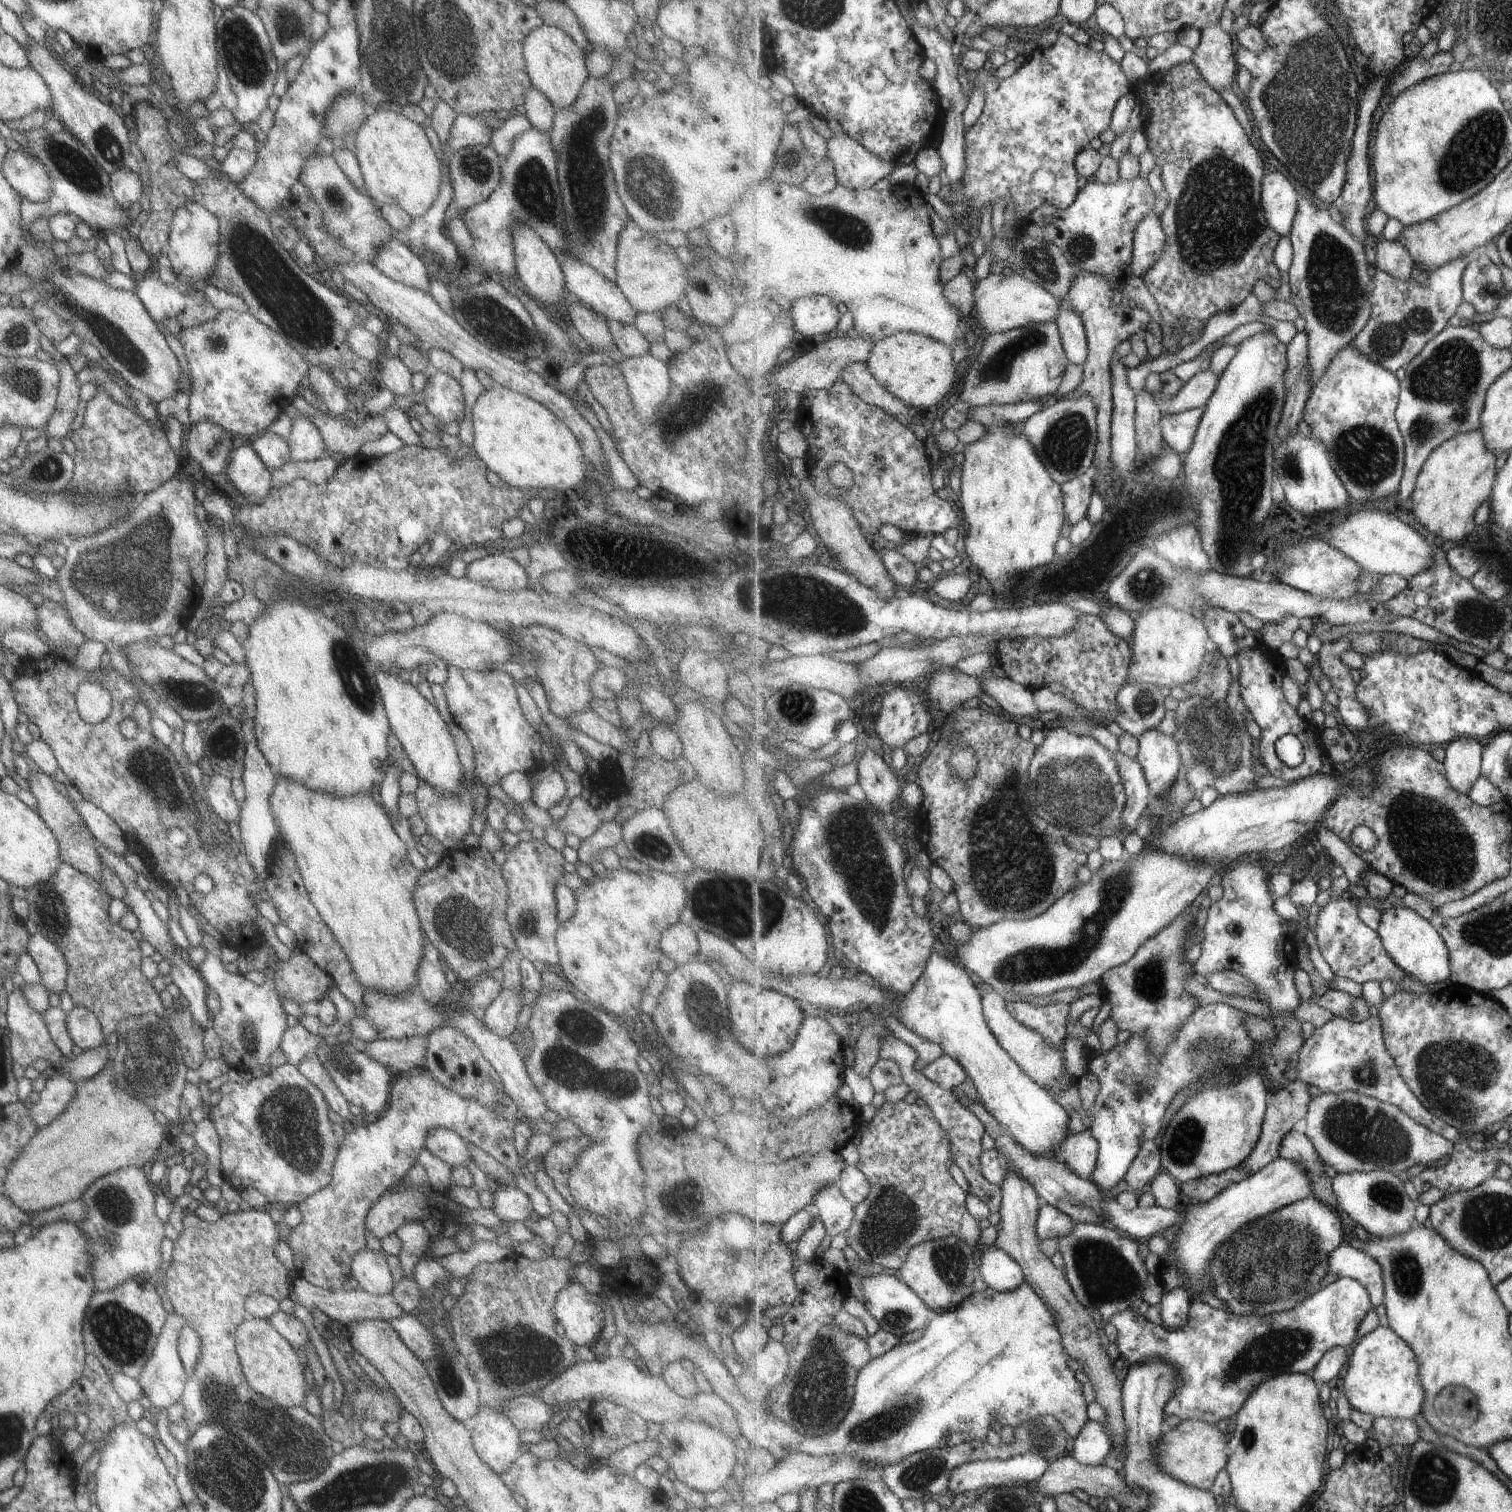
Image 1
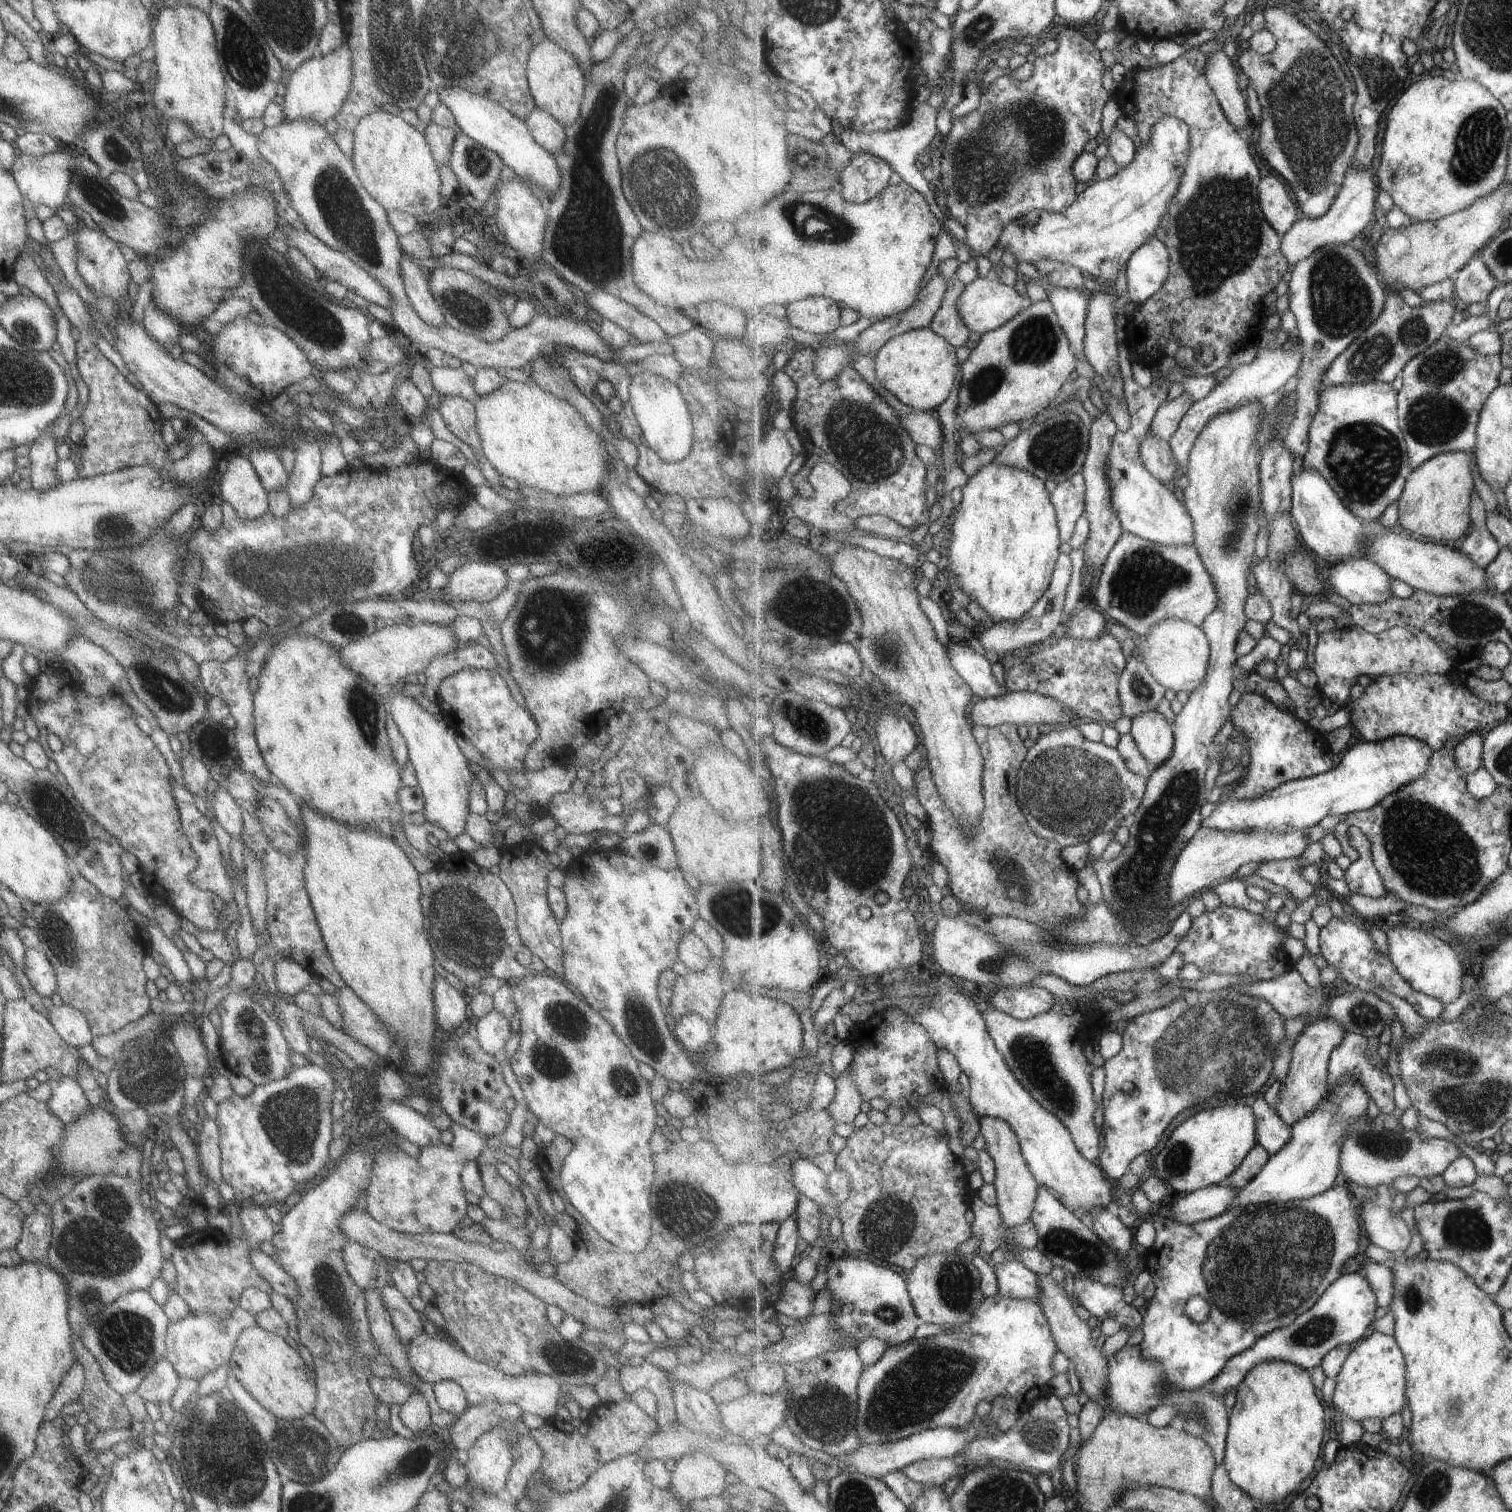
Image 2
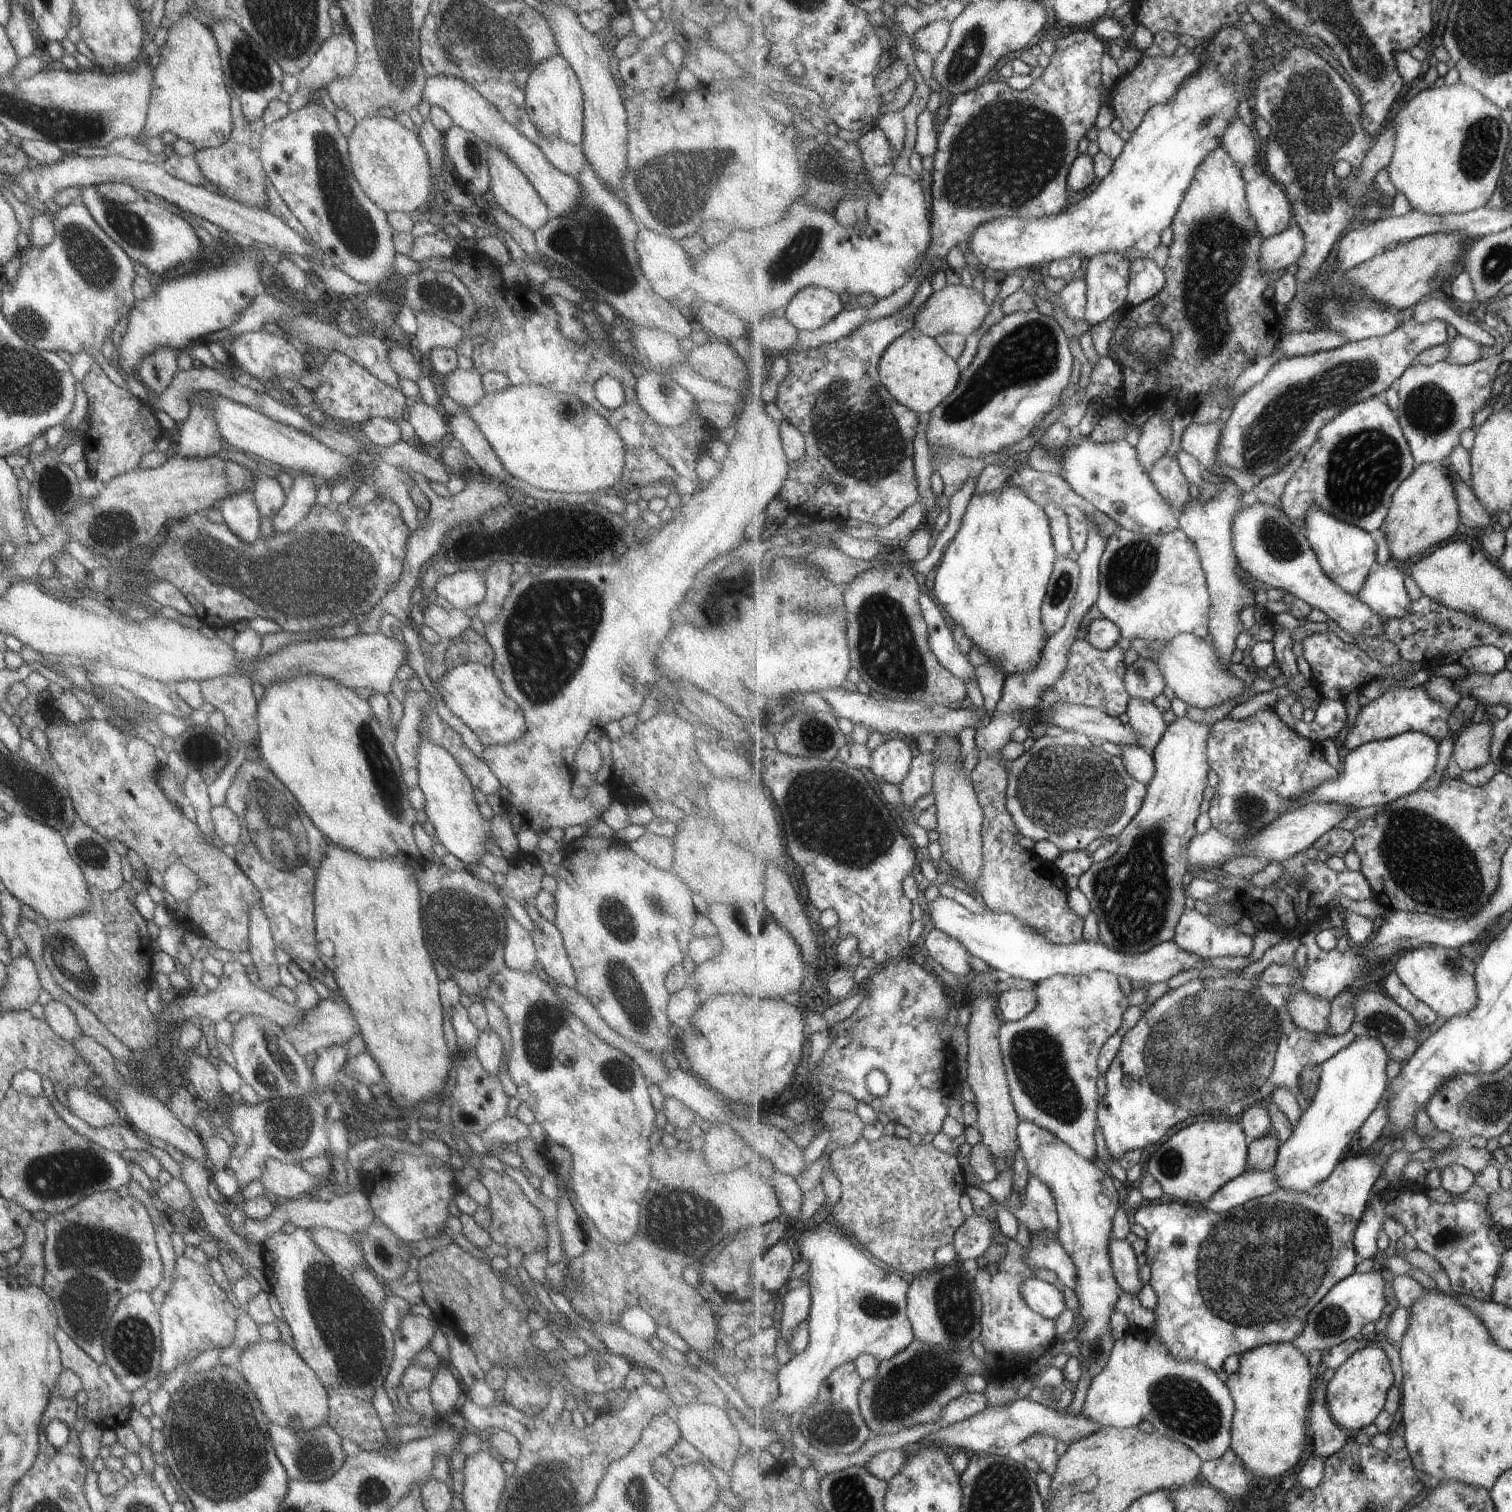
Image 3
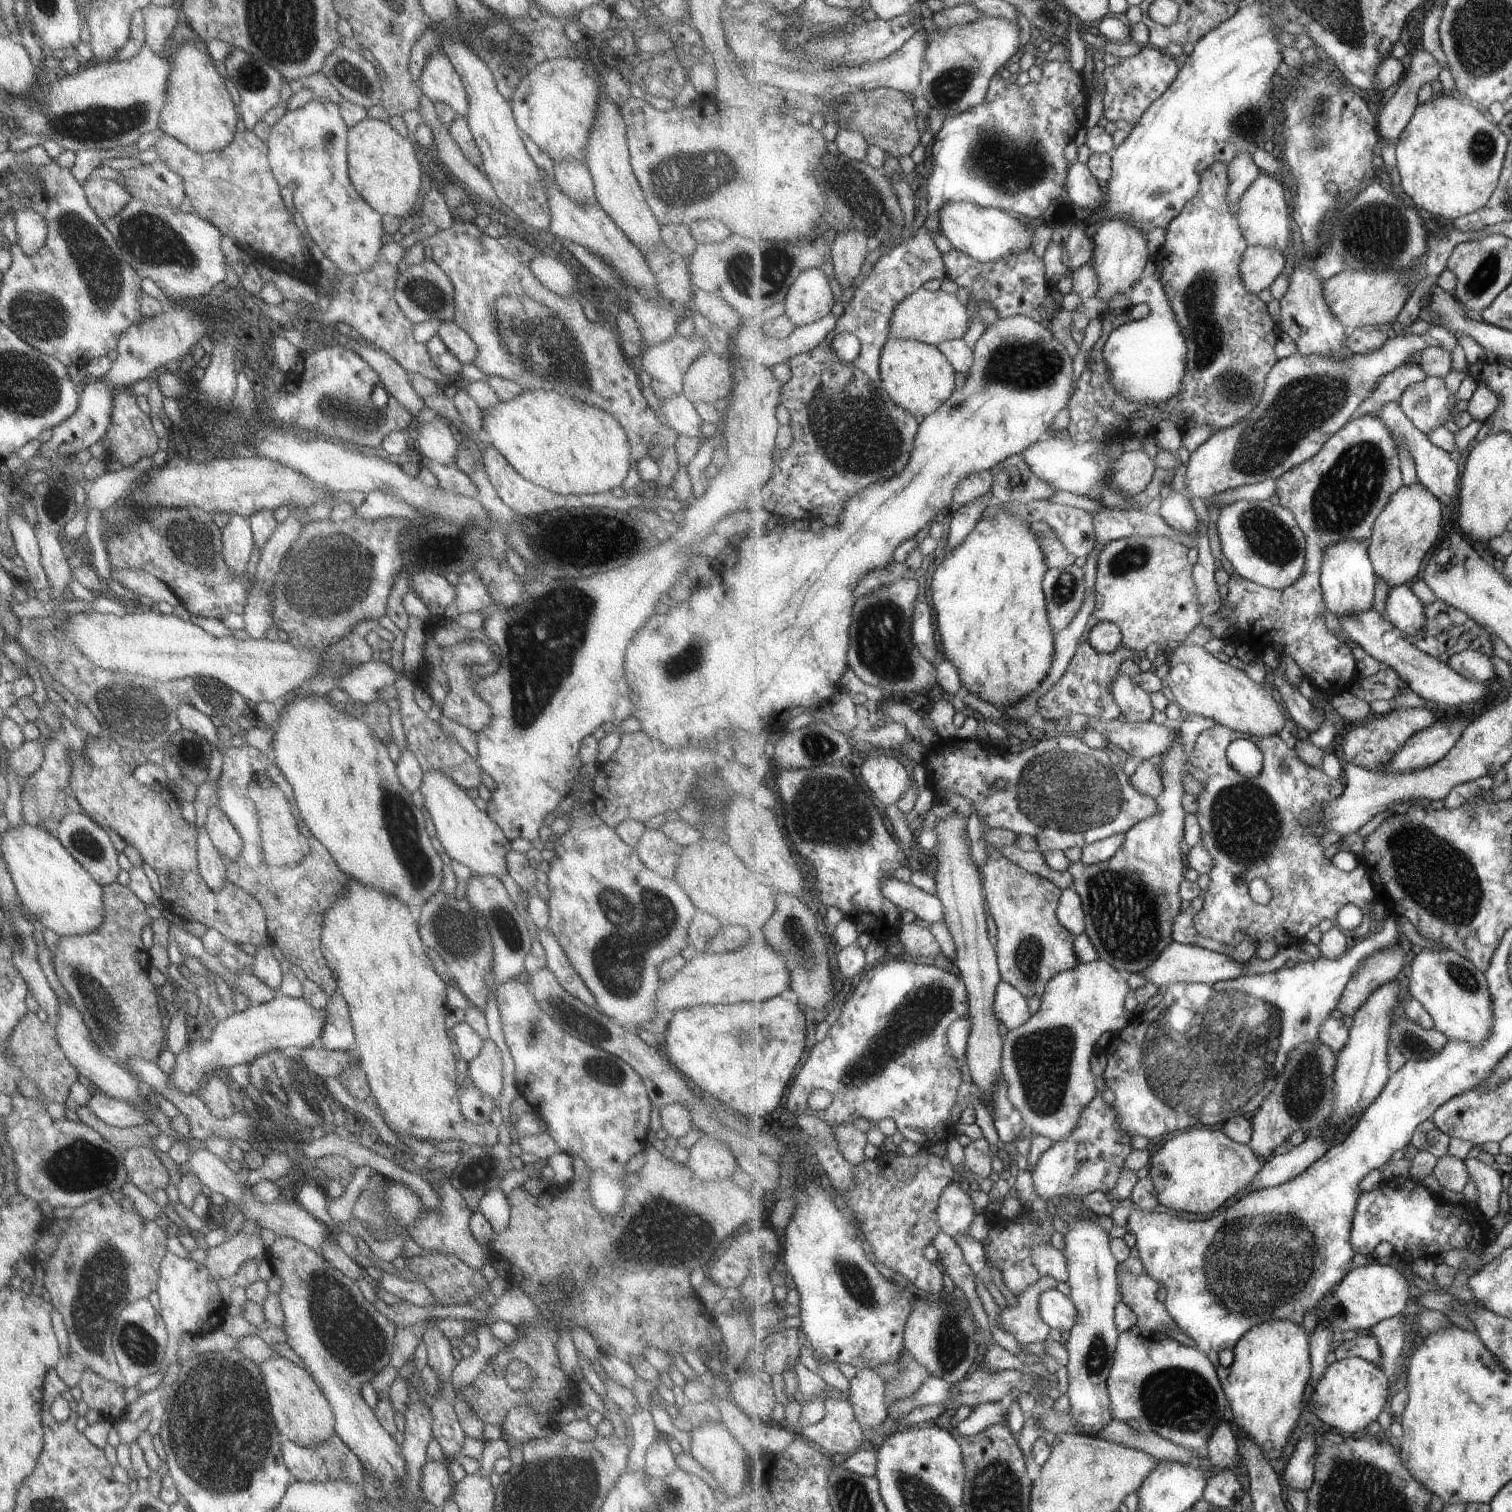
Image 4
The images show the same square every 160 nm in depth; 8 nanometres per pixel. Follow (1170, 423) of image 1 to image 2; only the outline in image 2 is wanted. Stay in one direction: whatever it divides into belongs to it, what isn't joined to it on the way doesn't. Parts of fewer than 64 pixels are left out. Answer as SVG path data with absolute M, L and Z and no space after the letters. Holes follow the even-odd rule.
M1295 343L1287 348L1260 349L1257 358L1251 364L1239 365L1234 372L1213 389L1213 392L1203 400L1194 402L1181 420L1176 433L1170 438L1169 444L1177 459L1180 473L1187 474L1190 467L1190 454L1197 438L1203 429L1221 413L1230 413L1249 403L1261 400L1263 396L1289 387L1295 380L1298 370L1304 361L1304 346Z

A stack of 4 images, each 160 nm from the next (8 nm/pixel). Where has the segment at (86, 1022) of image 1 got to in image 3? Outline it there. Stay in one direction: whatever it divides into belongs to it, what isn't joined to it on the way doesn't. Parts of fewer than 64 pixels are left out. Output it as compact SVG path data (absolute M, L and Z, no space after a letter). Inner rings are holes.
M51 999L42 1006L43 1020L48 1024L48 1027L63 1040L73 1040L77 1035L80 1035L78 1024L75 1022L75 1017L67 1008L66 1004Z

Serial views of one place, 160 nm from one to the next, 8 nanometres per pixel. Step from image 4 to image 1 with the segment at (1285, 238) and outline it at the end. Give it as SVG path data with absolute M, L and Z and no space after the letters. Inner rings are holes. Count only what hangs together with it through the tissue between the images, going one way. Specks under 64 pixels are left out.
M1273 172L1264 177L1262 207L1273 230L1281 237L1290 235L1299 212L1299 192L1282 172Z

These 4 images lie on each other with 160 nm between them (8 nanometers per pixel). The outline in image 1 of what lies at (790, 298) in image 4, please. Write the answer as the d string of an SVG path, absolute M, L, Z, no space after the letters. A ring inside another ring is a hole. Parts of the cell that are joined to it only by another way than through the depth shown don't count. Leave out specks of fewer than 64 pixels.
M825 295L800 298L791 306L794 328L804 340L825 340L836 335L841 320L840 304Z

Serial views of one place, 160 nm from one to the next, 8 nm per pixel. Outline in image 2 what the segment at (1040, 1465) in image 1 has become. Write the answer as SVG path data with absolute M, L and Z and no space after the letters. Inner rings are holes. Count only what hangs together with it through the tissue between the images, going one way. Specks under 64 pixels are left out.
M923 1459L906 1466L901 1470L911 1481L923 1485L943 1485L949 1478L962 1478L966 1471L966 1463L955 1459Z

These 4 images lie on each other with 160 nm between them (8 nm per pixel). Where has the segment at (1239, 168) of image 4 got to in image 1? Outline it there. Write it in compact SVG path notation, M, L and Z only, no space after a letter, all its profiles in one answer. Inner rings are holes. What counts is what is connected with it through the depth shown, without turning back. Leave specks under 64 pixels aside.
M1219 23L1203 28L1202 36L1202 42L1194 51L1192 61L1217 92L1236 89L1235 77L1240 66L1236 60L1231 34L1225 32Z

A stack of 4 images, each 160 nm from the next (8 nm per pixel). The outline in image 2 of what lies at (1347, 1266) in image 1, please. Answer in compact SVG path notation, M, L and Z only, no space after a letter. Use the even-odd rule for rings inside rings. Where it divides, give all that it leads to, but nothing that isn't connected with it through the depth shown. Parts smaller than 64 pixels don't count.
M1364 1257L1360 1260L1363 1268L1359 1270L1372 1284L1379 1306L1388 1310L1396 1299L1396 1272L1387 1264L1380 1265Z

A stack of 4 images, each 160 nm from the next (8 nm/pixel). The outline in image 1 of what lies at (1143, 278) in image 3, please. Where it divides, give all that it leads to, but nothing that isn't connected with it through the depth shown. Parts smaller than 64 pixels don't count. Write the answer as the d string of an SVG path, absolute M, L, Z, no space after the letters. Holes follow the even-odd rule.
M1153 210L1136 228L1132 260L1134 276L1145 278L1149 269L1163 256L1167 239L1161 215L1155 214Z

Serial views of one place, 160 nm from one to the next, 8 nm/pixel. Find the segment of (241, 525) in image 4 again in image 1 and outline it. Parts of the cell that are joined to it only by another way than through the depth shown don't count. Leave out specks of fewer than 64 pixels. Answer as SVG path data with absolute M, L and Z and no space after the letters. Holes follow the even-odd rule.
M249 443L235 447L225 466L228 484L232 484L237 493L249 498L251 505L259 505L269 493L271 471L259 460Z

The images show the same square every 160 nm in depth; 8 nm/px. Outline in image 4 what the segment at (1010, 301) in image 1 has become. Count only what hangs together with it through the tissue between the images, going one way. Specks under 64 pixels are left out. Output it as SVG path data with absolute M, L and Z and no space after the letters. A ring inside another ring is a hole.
M924 286L897 305L892 318L889 339L913 339L939 347L941 343L961 339L971 323L971 303L961 304L959 298L945 291L933 292Z

